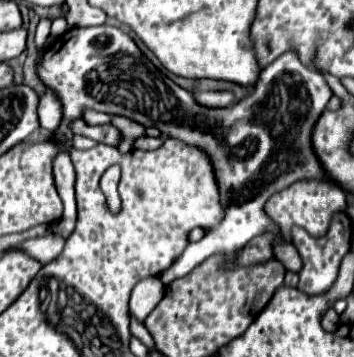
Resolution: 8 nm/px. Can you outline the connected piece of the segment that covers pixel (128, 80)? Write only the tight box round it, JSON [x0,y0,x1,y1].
[36,27,336,285]

